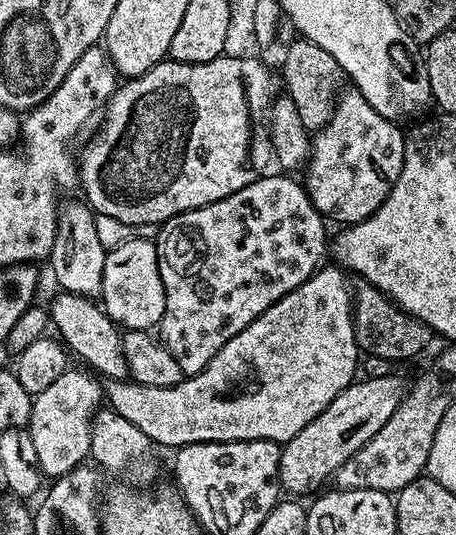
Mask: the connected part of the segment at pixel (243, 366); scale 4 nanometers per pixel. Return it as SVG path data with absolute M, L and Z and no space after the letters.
M323 265L315 270L314 275L304 284L300 284L295 290L285 294L276 304L272 304L272 308L268 308L259 318L252 320L252 324L248 324L248 328L244 328L239 334L232 336L232 340L228 340L228 344L224 344L224 348L220 348L220 352L216 352L216 356L212 356L212 360L200 373L183 377L180 384L168 388L156 388L152 384L140 384L133 380L107 381L104 386L104 398L109 409L124 416L124 420L136 424L136 428L140 428L140 432L144 432L144 436L148 436L151 442L159 447L177 448L201 442L251 442L252 440L268 440L284 444L288 440L292 440L292 436L296 436L296 432L300 432L300 428L304 428L304 424L312 424L312 420L316 420L316 416L320 416L320 412L324 412L324 408L328 408L328 404L332 404L332 400L336 400L336 396L340 396L340 392L344 392L344 388L348 388L350 383L355 381L357 375L354 373L358 370L360 351L354 335L352 286L349 281L346 283L347 271L337 265L329 265Z

